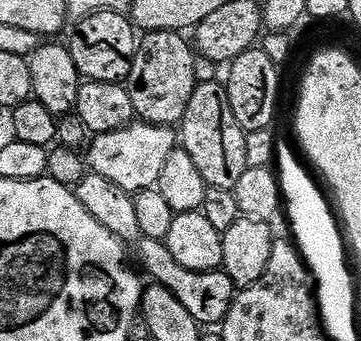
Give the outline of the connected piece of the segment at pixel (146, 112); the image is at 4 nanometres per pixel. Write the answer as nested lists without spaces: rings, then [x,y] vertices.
[[[146,32],[140,37],[127,87],[134,113],[144,123],[177,126],[187,114],[187,102],[191,102],[199,83],[199,60],[194,45],[183,37],[181,32]]]

